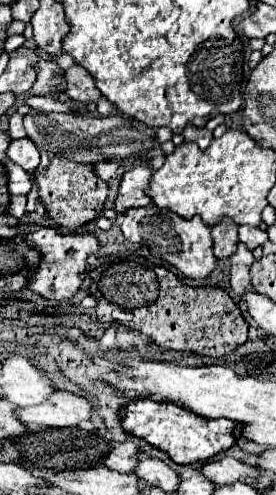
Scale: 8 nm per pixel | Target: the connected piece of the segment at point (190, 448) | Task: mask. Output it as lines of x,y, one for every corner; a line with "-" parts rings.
133,399
121,415
123,415
123,429
127,433
133,433
149,441
151,445
167,451
171,459
181,465
207,461
217,453
231,449
235,441
241,439
243,429
239,427
239,423
229,419
207,419
175,403
163,403
163,401
157,403
151,399

